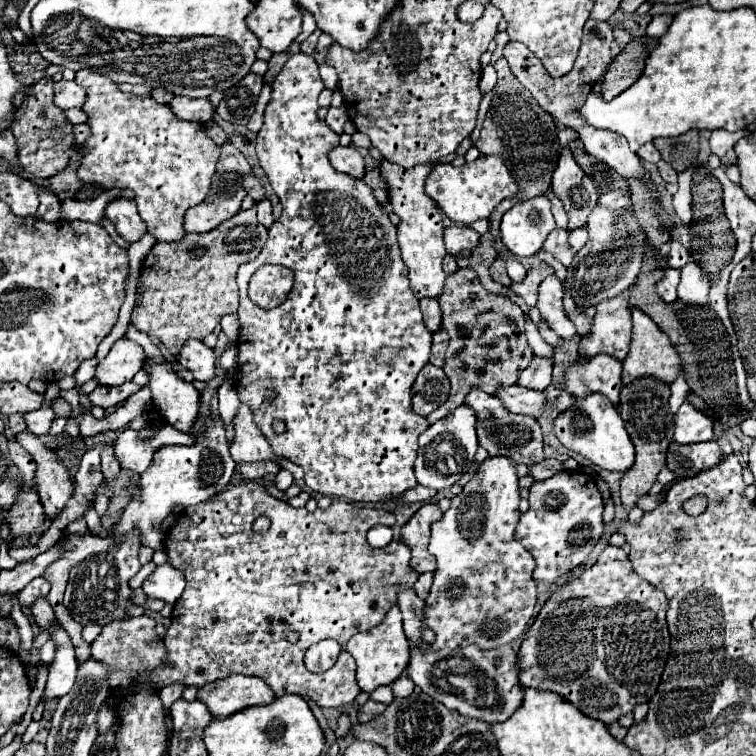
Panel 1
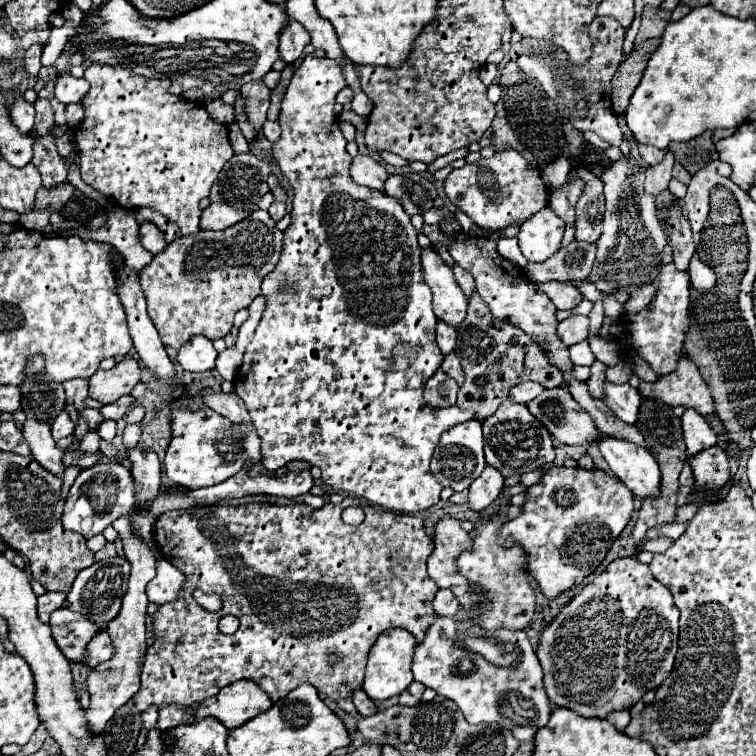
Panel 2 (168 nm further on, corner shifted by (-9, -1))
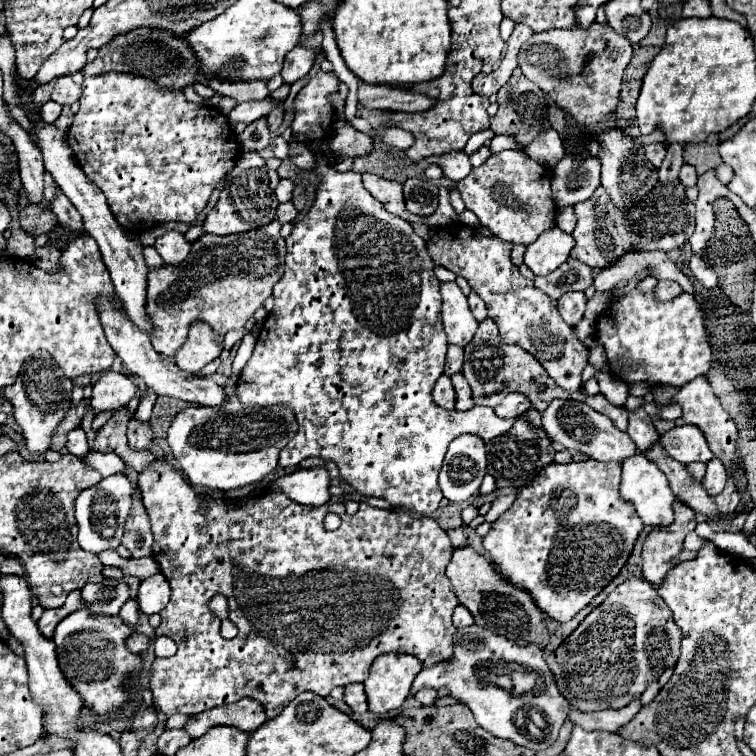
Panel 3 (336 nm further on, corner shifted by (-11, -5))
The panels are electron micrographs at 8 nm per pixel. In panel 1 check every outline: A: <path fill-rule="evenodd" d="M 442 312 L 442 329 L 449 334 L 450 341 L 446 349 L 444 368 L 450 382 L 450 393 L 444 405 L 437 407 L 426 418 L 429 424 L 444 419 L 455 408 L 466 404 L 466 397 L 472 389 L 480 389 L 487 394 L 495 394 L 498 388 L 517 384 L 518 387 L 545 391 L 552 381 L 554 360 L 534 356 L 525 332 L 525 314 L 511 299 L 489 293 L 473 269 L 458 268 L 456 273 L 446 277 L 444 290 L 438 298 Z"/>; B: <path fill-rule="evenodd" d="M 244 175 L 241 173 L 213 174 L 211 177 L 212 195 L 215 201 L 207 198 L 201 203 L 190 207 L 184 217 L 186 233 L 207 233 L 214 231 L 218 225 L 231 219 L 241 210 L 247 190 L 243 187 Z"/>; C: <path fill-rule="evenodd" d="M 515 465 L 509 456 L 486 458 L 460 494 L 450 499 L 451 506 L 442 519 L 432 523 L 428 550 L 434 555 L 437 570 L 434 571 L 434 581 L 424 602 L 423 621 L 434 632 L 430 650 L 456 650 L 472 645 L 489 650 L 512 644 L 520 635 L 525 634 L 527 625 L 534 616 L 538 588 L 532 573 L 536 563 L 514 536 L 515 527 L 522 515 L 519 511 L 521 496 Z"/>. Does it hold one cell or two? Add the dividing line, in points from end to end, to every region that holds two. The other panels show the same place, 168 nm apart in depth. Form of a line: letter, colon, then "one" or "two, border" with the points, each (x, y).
A: two, border (534, 356), (518, 375), (516, 383)
B: one
C: one

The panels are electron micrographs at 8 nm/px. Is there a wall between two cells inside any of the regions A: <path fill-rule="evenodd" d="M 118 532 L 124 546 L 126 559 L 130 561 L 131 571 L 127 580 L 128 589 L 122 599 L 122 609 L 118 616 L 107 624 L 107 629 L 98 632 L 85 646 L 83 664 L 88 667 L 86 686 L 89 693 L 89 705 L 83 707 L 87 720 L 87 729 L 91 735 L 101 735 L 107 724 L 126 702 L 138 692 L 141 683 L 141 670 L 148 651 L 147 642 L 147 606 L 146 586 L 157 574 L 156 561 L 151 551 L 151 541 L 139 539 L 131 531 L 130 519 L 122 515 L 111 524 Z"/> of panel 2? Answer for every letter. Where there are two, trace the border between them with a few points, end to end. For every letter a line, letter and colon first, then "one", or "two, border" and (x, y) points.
A: two, border (106, 629), (111, 640), (111, 656), (88, 668)

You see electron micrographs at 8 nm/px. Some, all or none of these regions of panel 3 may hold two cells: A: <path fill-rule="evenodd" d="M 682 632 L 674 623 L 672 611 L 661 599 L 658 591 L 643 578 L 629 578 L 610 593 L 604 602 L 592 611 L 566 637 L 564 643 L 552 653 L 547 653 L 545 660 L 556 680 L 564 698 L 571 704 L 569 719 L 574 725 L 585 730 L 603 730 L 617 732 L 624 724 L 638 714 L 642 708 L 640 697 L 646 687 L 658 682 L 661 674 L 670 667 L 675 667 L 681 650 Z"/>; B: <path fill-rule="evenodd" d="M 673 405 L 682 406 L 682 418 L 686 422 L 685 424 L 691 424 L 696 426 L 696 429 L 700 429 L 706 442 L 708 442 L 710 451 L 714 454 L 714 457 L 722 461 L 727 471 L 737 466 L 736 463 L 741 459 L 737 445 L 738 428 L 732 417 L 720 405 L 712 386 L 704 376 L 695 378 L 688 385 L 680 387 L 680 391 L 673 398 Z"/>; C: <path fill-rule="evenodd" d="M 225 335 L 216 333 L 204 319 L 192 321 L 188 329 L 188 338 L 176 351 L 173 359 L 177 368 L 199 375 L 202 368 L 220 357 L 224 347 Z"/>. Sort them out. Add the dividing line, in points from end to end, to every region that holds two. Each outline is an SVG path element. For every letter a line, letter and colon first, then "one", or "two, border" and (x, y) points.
A: two, border (639, 699), (615, 709), (586, 712), (571, 707)
B: one
C: one

